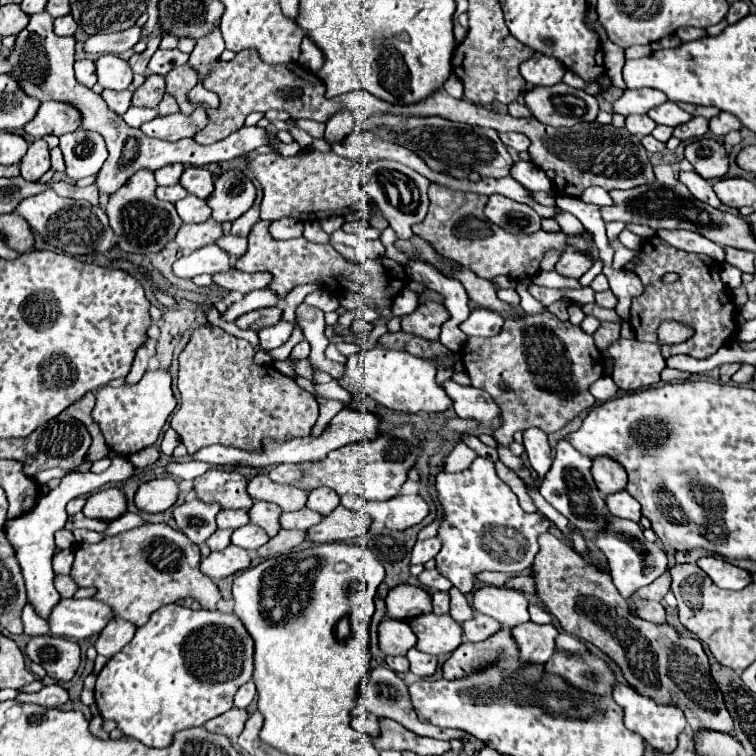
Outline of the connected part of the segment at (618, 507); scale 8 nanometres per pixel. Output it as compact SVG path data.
M625 490L617 492L617 494L609 494L607 496L607 508L611 514L619 516L619 518L627 518L633 522L641 520L641 506L639 502Z

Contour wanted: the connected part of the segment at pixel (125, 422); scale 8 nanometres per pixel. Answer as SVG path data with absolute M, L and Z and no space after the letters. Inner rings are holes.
M147 370L137 384L107 384L99 388L95 396L97 404L93 408L93 420L99 424L109 448L121 456L129 456L155 444L165 420L177 406L169 370Z

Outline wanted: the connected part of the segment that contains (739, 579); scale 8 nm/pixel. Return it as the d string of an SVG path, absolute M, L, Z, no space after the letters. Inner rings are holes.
M699 558L697 566L709 574L709 578L719 586L727 590L743 590L747 584L751 584L751 574L717 558Z

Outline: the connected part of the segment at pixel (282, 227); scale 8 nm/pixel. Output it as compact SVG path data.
M279 218L269 224L269 234L277 240L299 238L303 232L303 222L297 218Z

